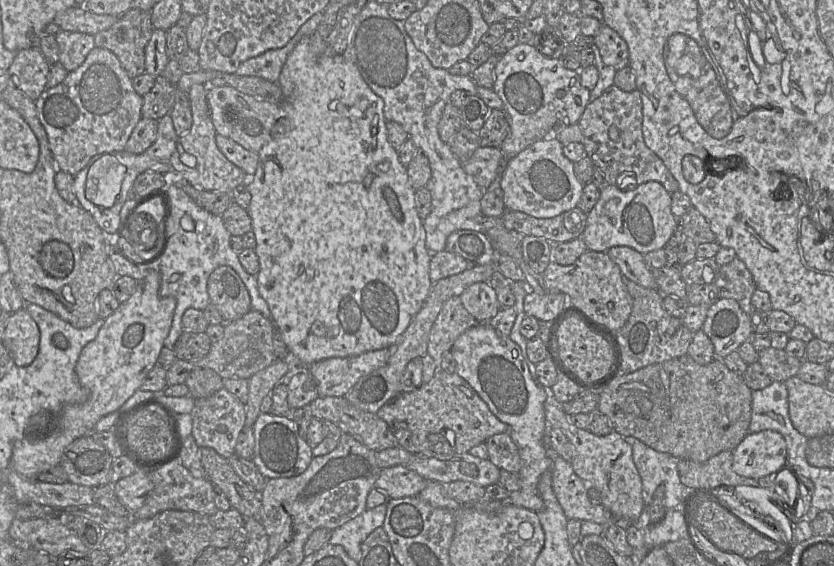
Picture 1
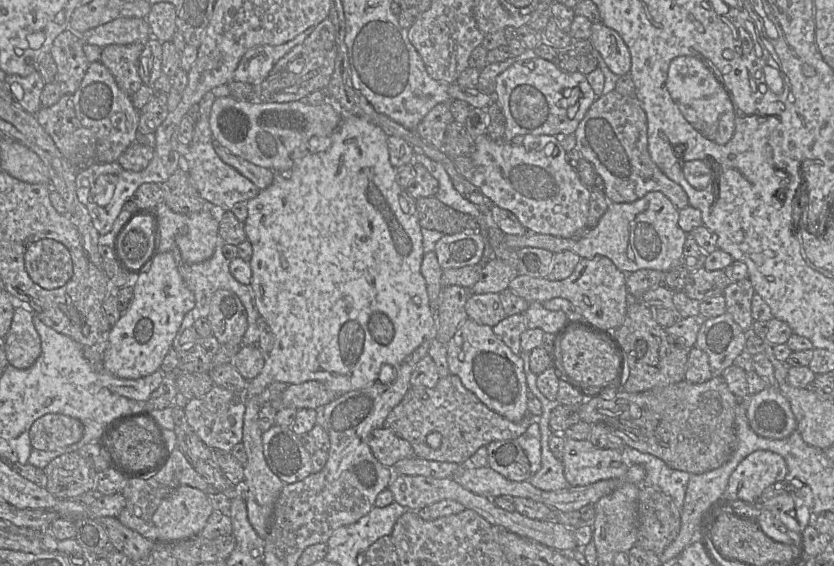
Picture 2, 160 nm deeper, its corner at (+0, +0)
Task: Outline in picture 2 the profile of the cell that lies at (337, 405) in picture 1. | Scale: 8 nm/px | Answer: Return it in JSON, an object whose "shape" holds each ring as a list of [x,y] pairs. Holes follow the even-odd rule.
{"shape":[[[385,426],[371,431],[368,445],[373,456],[388,468],[392,468],[399,460],[414,456],[411,444]]]}

